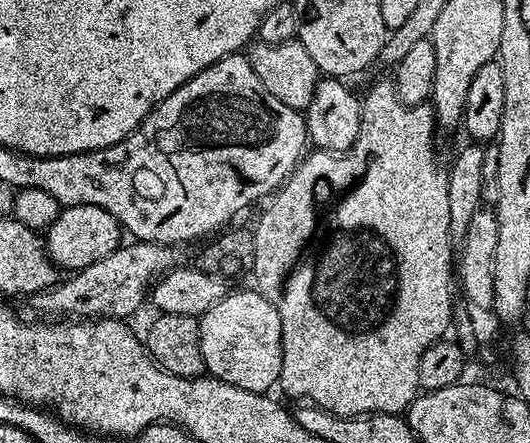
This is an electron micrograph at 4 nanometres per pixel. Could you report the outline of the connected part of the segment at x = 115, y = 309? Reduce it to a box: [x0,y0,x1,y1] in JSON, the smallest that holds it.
[30,241,180,319]

